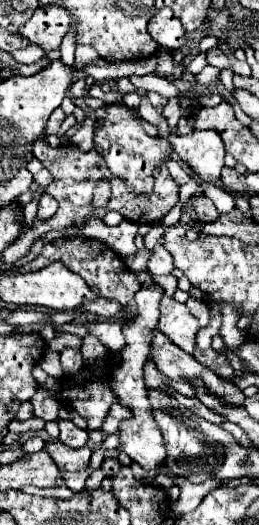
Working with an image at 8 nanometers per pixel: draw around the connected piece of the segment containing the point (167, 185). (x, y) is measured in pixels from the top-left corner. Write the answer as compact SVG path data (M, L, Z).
M159 165L155 173L155 185L151 191L133 195L133 205L129 207L129 215L137 217L143 223L161 221L179 201L179 185L171 179L165 165Z

